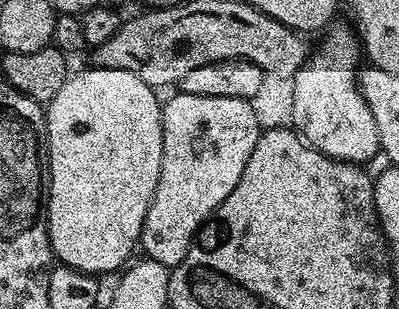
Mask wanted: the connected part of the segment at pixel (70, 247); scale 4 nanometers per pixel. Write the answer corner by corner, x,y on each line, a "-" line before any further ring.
86,66
75,76
74,73
67,75
56,98
45,105
48,149
46,209
50,245
58,264
101,277
102,272
117,273
130,260
134,248
136,252
148,206
156,194
156,182
160,182
162,104
158,96
155,89
140,82
140,78
128,70

